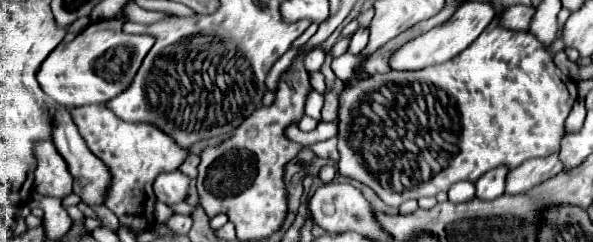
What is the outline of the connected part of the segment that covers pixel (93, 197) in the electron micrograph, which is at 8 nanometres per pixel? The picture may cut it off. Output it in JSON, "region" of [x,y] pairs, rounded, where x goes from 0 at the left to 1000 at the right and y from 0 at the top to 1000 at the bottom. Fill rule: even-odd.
{"region":[[[88,421],[88,446],[91,446],[91,479],[98,479],[98,488],[91,488],[94,512],[91,512],[91,579],[88,587],[91,587],[94,620],[105,636],[105,653],[111,661],[118,719],[125,727],[125,802],[132,802],[148,851],[175,843],[175,802],[182,802],[182,769],[189,769],[189,719],[182,719],[182,694],[175,686],[175,669],[169,669],[169,653],[162,653],[145,612],[138,562],[128,537],[128,512],[118,488],[118,463],[105,438],[98,438],[94,421]]]}

